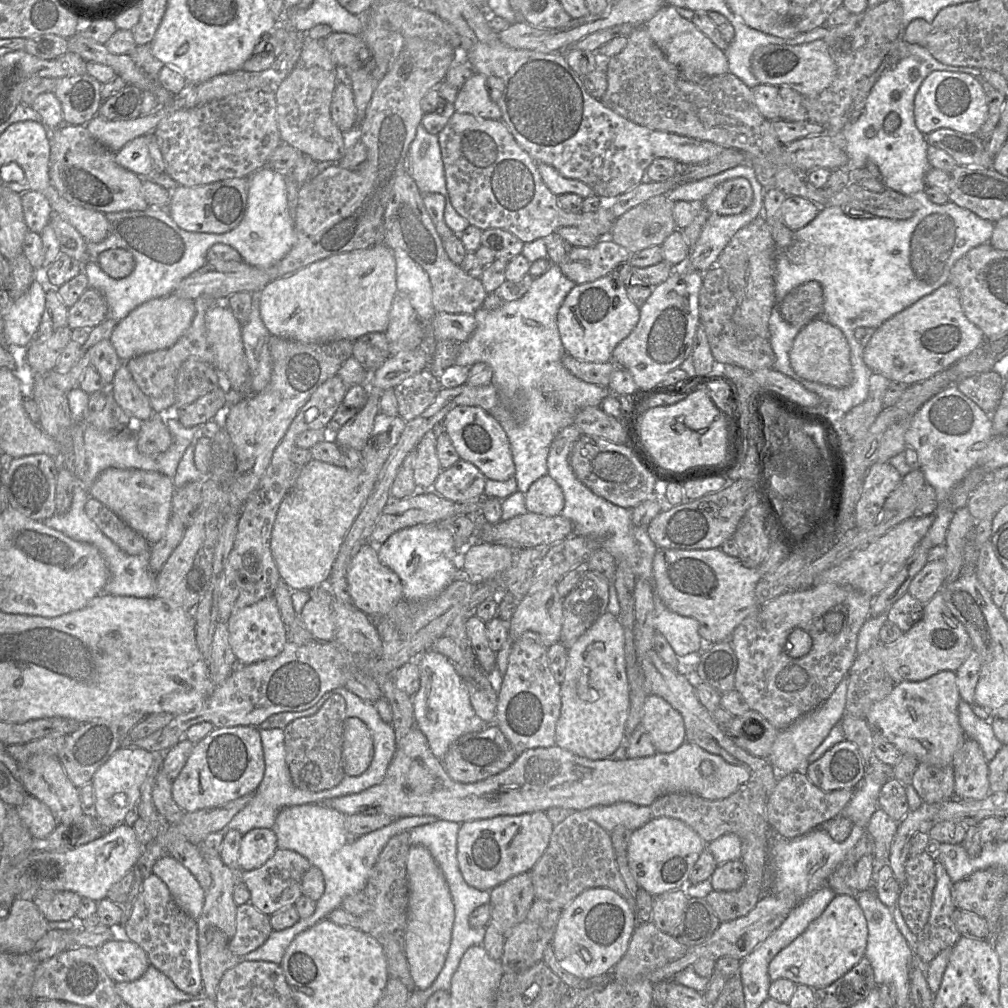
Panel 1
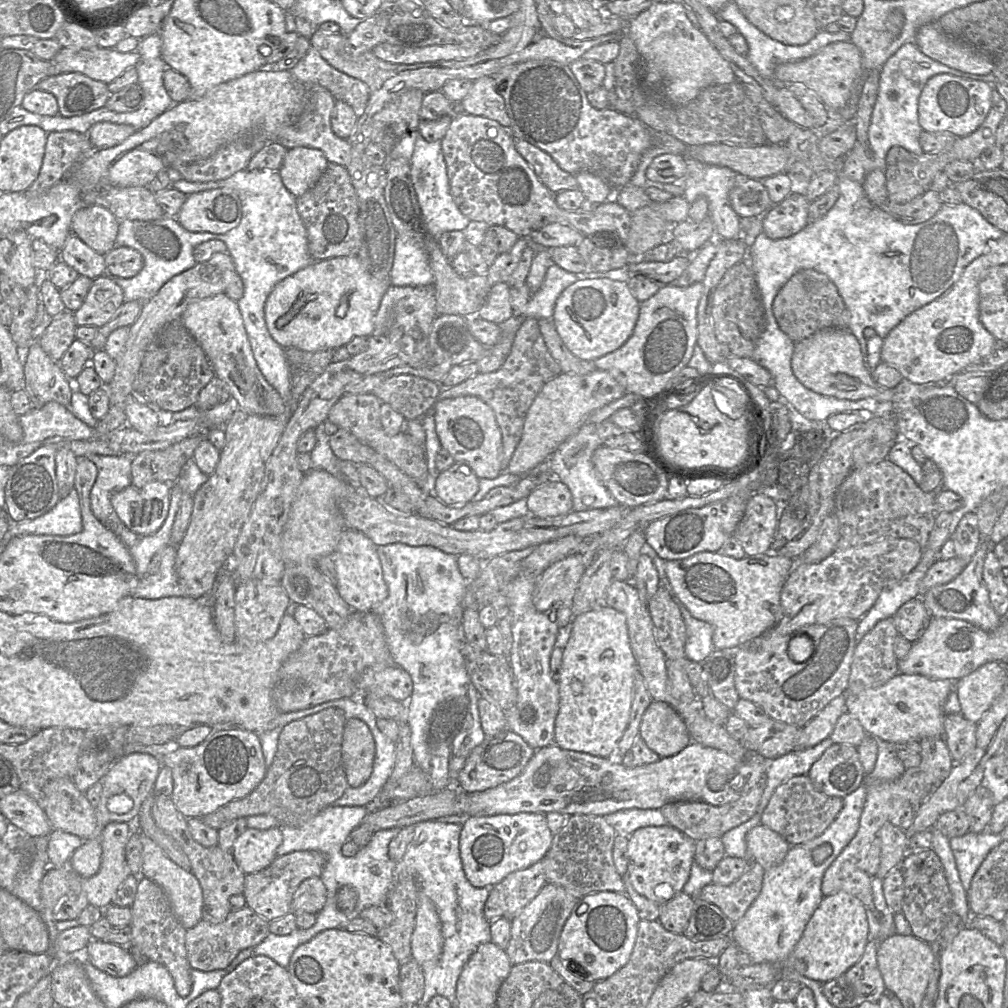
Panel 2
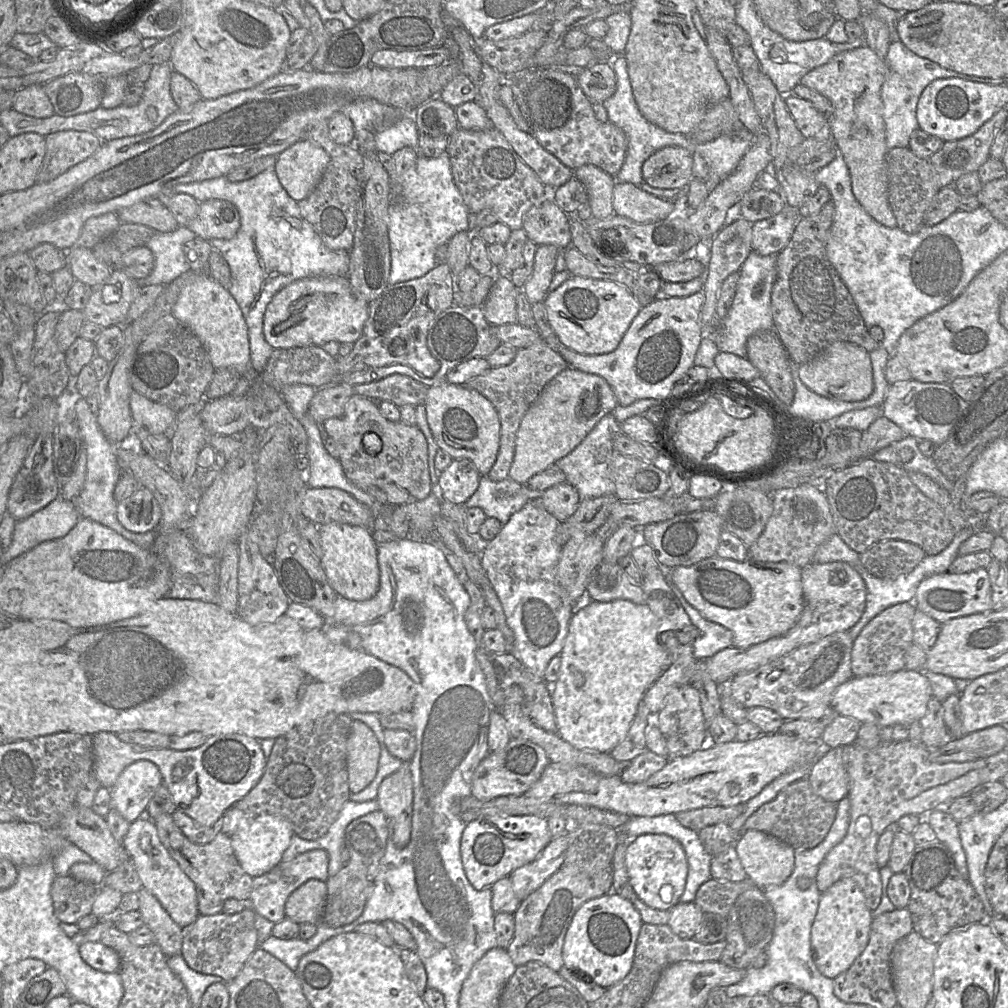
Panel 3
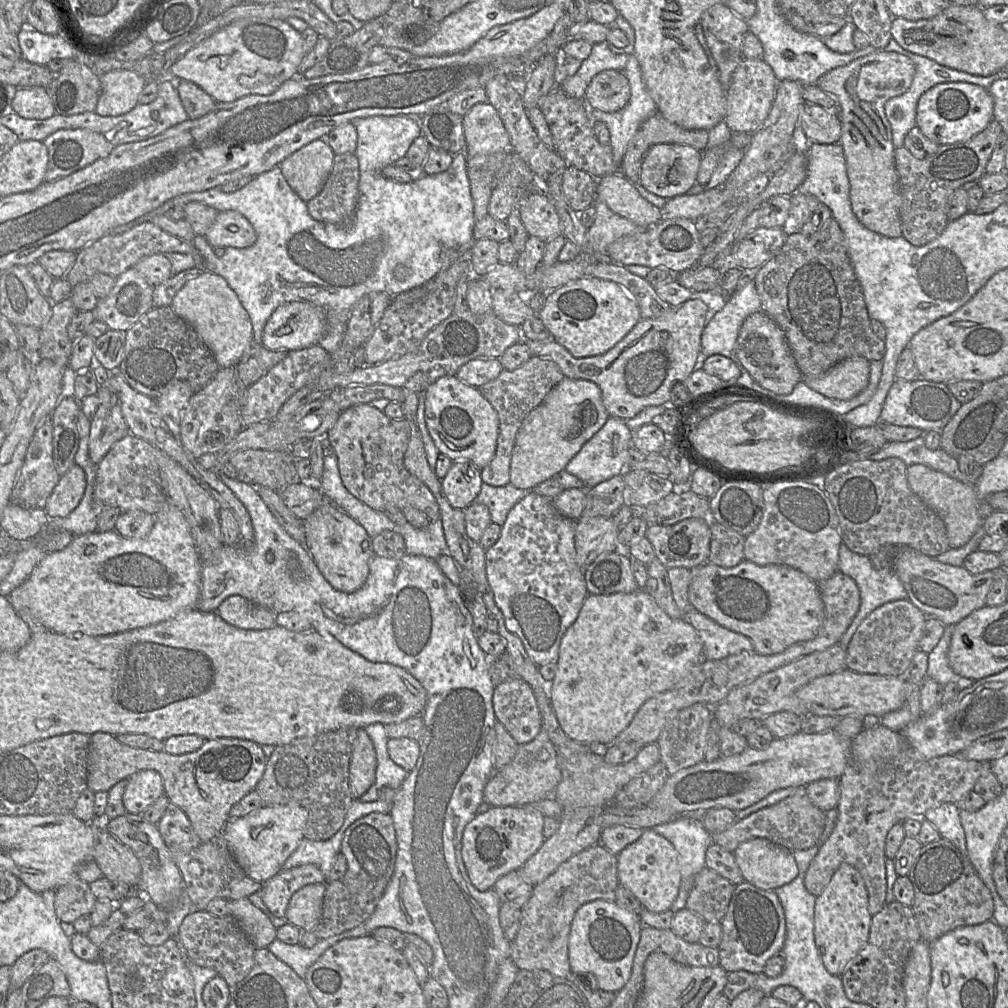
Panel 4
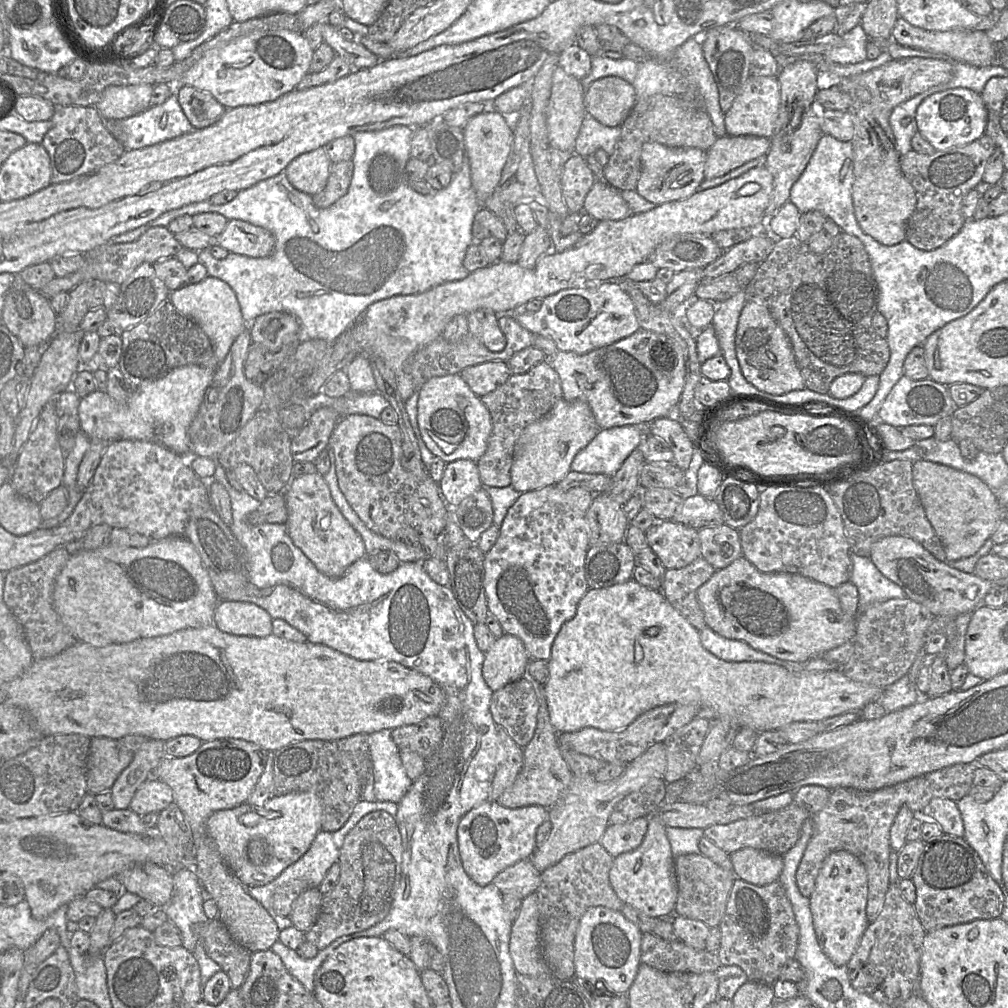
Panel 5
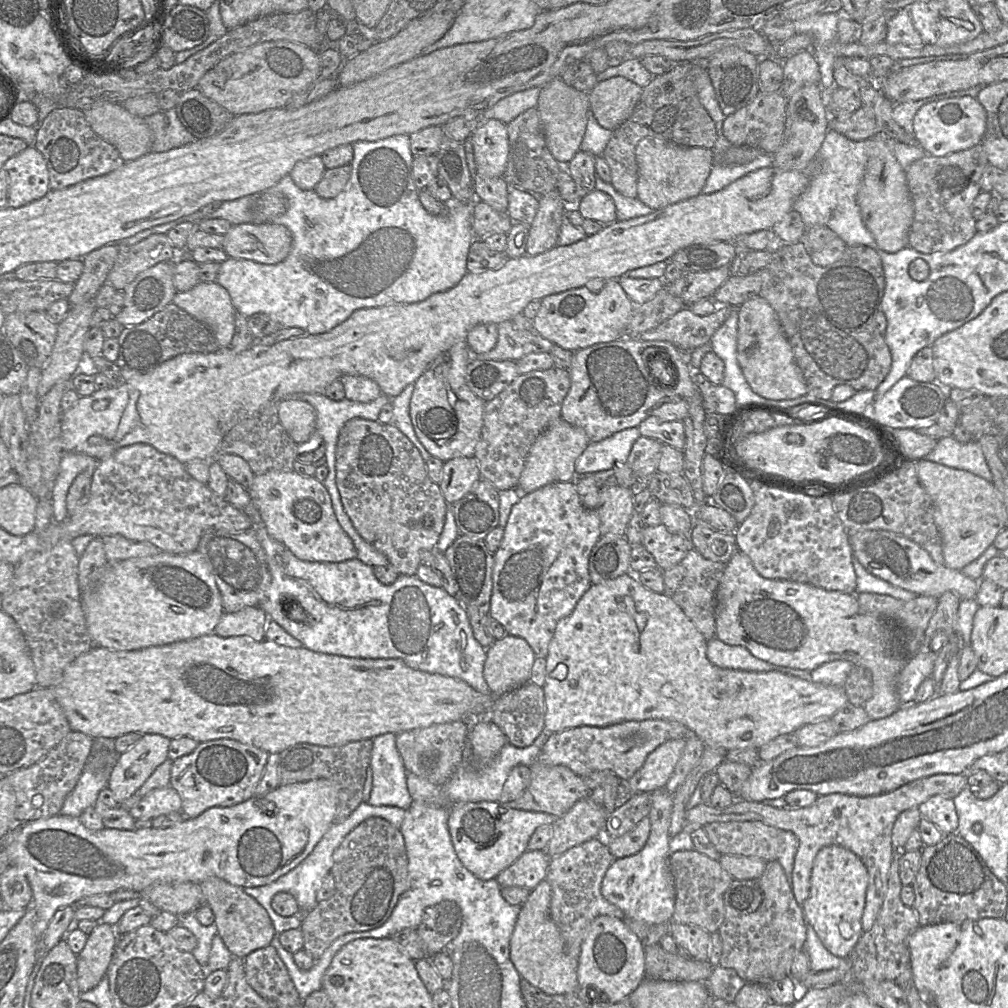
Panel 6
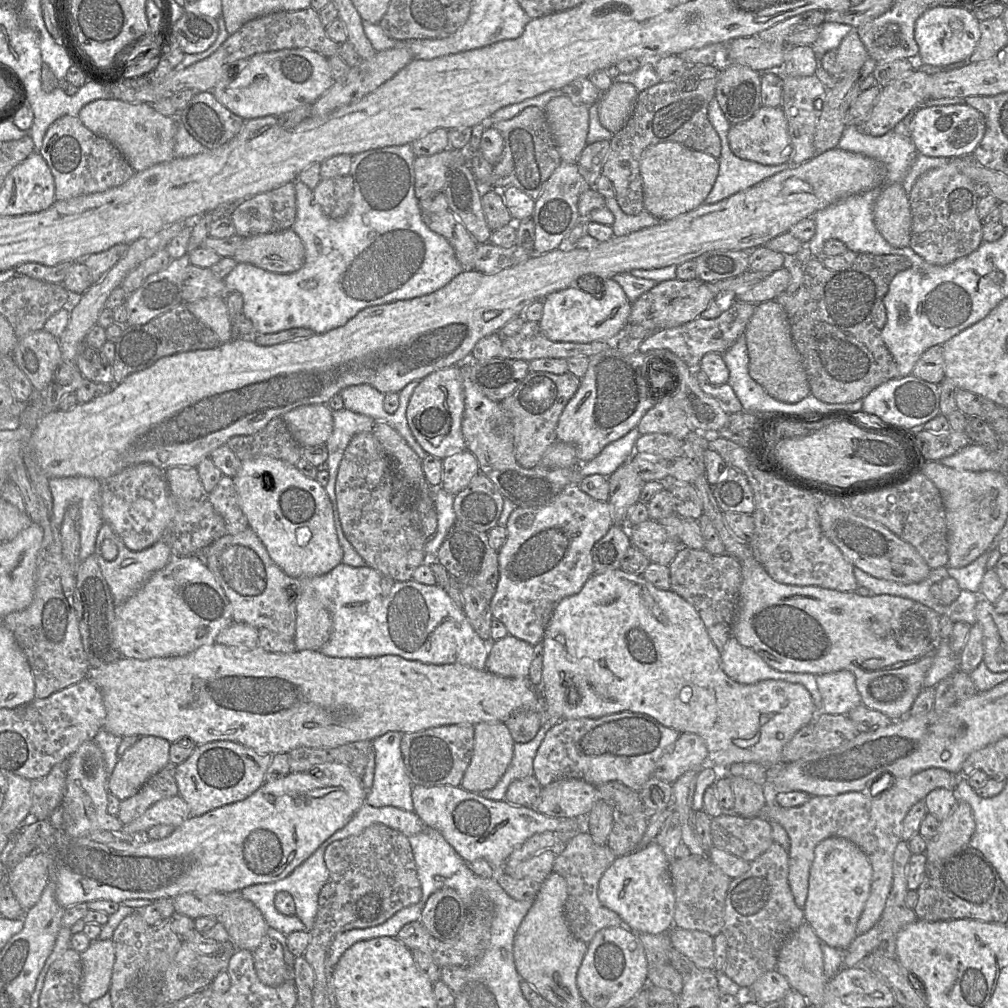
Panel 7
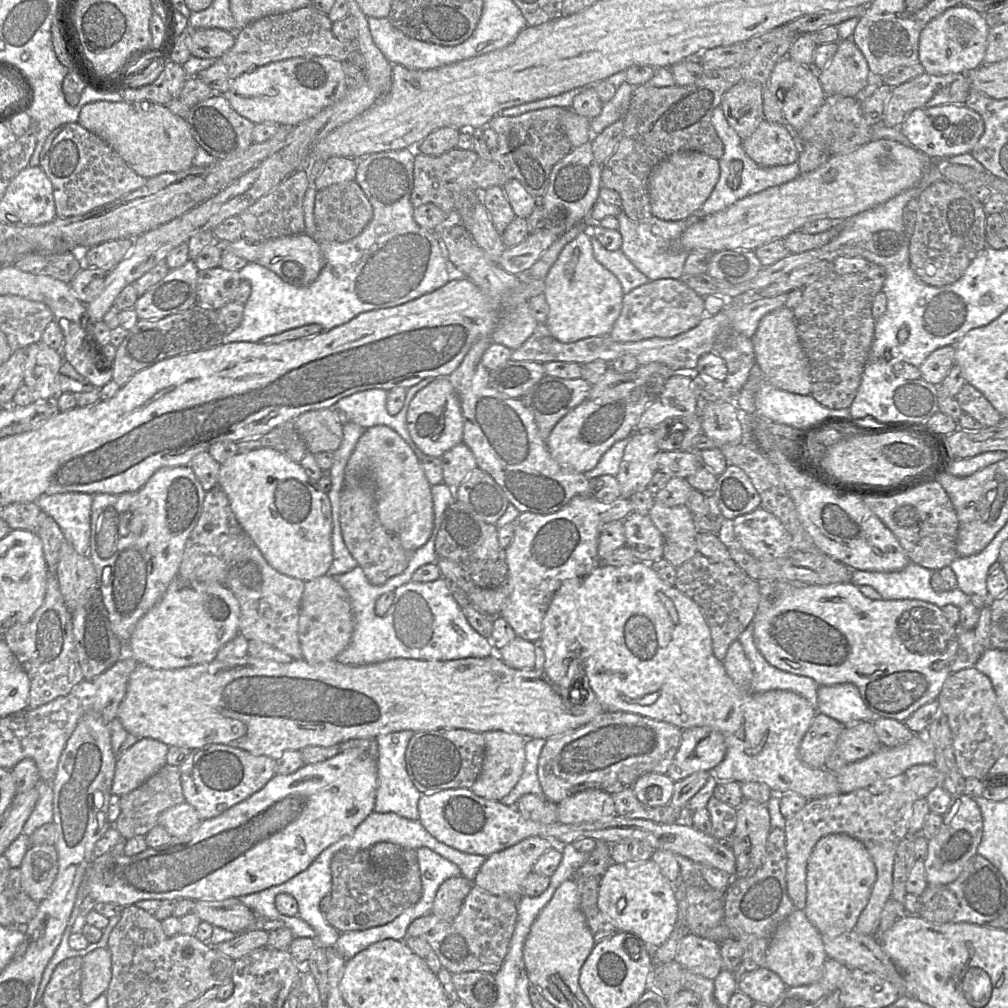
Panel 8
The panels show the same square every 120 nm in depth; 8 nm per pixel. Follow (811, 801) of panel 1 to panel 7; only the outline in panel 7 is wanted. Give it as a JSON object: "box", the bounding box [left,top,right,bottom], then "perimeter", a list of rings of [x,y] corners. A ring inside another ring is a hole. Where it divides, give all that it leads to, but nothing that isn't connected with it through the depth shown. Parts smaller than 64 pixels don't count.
{"box":[711,812,774,862],"perimeter":[[[732,812],[711,818],[714,847],[747,862],[762,855],[774,842],[772,828],[764,817],[744,818]]]}

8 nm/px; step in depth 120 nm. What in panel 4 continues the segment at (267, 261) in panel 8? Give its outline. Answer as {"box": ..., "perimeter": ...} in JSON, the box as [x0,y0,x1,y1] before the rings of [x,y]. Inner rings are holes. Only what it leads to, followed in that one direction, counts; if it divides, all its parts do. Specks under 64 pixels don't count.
{"box":[204,210,257,248],"perimeter":[[[233,210],[219,211],[204,237],[212,247],[222,248],[247,248],[257,239],[249,221]]]}

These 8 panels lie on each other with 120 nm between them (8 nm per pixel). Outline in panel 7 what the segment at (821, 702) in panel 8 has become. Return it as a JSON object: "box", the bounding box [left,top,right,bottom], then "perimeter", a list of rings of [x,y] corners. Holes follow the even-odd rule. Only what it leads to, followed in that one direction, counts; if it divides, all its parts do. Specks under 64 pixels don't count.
{"box":[815,670,861,715],"perimeter":[[[840,670],[815,676],[822,700],[821,712],[846,715],[861,704],[861,697],[852,672]]]}

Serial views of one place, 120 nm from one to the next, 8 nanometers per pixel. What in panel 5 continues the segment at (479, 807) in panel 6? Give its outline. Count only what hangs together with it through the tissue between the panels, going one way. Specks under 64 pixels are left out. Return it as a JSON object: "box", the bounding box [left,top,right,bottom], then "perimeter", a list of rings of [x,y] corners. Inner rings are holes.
{"box":[457,801,548,886],"perimeter":[[[487,801],[468,811],[459,821],[457,841],[462,866],[479,886],[490,884],[495,876],[534,853],[538,827],[548,818],[548,809],[539,806],[507,808]]]}

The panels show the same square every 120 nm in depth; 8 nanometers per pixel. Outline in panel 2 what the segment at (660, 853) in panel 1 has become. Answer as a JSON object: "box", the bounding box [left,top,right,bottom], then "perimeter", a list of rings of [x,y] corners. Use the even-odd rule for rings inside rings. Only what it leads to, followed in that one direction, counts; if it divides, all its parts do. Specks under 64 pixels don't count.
{"box":[627,825,695,905],"perimeter":[[[671,825],[639,828],[628,837],[627,875],[640,895],[662,905],[682,892],[695,856],[695,843]]]}

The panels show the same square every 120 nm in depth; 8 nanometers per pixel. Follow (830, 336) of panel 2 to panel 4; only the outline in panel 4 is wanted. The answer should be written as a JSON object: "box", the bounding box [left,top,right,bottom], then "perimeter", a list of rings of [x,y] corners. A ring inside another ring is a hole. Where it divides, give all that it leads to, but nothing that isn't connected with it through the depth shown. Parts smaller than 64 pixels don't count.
{"box":[804,356,870,400],"perimeter":[[[859,356],[840,361],[819,377],[804,377],[805,384],[832,399],[849,400],[868,385],[870,362]]]}

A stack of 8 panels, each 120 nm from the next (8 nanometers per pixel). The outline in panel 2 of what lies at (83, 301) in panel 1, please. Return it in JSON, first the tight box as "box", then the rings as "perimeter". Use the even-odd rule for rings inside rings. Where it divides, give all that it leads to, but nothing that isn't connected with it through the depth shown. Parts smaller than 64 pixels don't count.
{"box":[74,275,124,326],"perimeter":[[[102,275],[92,281],[91,288],[81,307],[74,312],[77,326],[104,326],[124,303],[121,287],[110,275]]]}

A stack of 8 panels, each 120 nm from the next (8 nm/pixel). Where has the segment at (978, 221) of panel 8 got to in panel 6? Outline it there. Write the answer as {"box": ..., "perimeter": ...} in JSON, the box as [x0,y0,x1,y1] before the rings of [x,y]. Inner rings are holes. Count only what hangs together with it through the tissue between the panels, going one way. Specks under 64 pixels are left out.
{"box":[905,143,988,254],"perimeter":[[[979,143],[943,157],[926,154],[905,170],[914,205],[909,246],[923,254],[948,252],[965,245],[976,234],[972,204],[981,191],[980,180],[988,164],[987,154]]]}

